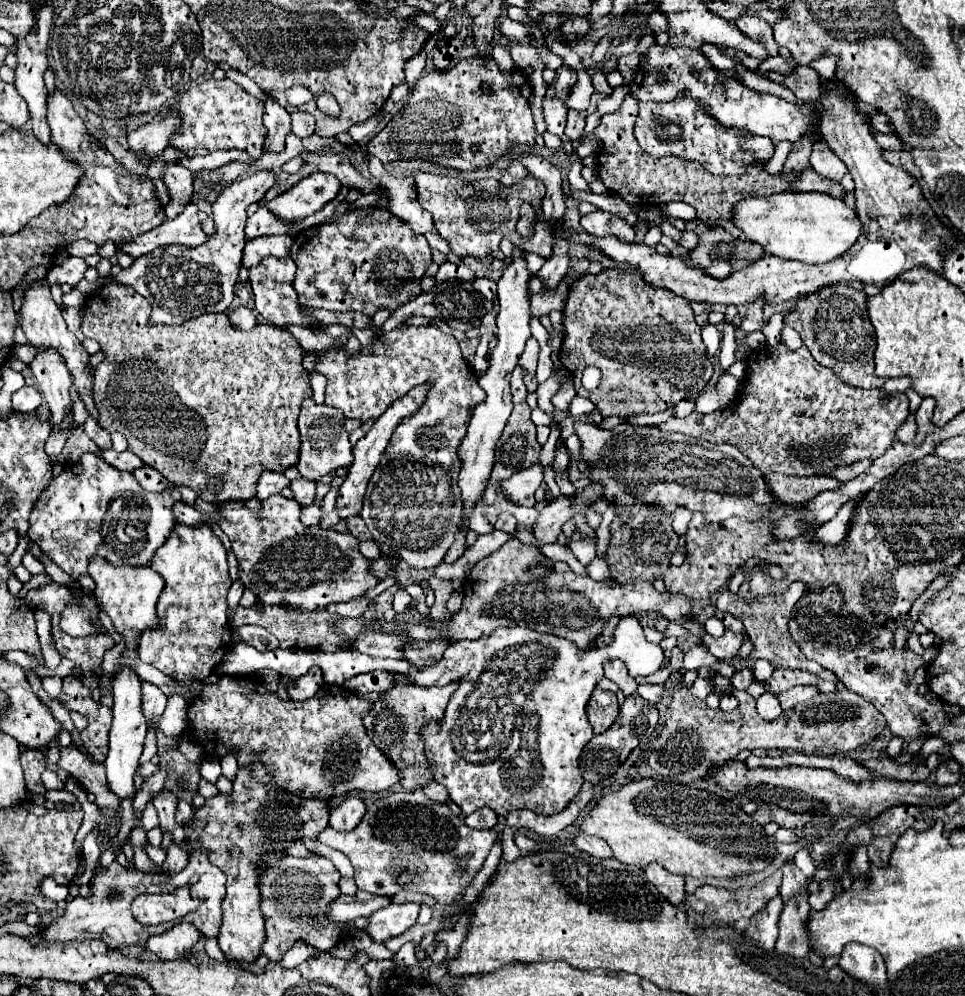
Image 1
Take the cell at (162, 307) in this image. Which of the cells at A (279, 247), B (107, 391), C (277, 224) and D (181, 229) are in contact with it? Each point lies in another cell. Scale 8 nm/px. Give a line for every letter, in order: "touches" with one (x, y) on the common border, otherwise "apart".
A: touches (242, 254)
B: touches (151, 306)
C: touches (244, 228)
D: touches (175, 244)

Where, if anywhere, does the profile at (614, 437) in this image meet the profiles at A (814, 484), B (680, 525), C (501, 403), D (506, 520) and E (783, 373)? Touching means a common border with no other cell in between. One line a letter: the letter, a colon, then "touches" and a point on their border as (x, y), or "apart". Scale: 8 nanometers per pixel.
A: touches (768, 490)
B: touches (680, 506)
C: apart
D: apart
E: touches (714, 442)

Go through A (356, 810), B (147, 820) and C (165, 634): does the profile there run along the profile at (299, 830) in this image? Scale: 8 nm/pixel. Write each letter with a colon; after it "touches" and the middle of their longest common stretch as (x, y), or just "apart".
A: touches (329, 817)
B: touches (156, 811)
C: apart

